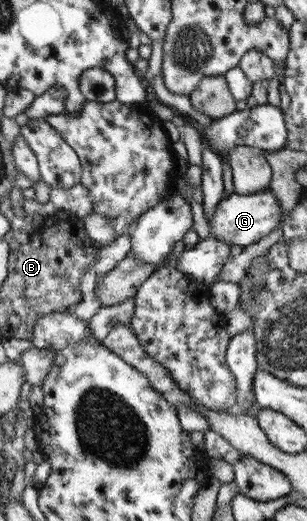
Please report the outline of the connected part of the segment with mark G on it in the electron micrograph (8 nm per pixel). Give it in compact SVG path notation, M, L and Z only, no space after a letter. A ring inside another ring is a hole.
M271 189L260 191L250 195L230 194L217 203L211 227L212 237L216 237L222 243L228 243L236 250L248 247L260 242L270 235L274 229L278 229L282 219L278 198Z

